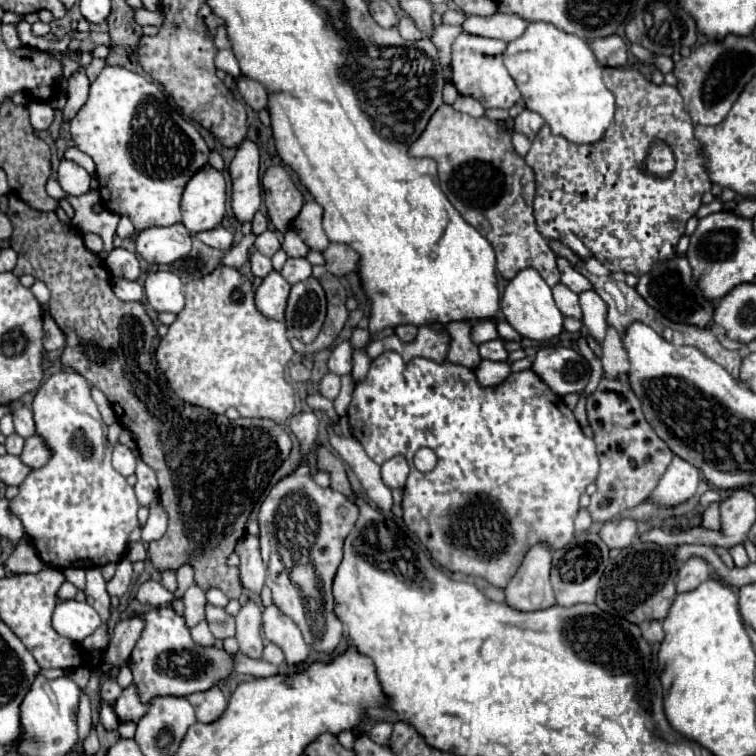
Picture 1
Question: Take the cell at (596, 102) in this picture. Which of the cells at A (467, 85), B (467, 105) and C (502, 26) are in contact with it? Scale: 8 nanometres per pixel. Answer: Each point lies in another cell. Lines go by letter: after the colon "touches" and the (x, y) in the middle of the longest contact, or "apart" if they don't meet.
A: touches (510, 74)
B: apart
C: touches (520, 34)

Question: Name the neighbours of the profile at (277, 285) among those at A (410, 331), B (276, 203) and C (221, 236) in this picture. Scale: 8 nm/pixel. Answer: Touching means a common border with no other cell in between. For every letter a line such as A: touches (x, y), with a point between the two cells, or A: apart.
A: apart
B: apart
C: apart

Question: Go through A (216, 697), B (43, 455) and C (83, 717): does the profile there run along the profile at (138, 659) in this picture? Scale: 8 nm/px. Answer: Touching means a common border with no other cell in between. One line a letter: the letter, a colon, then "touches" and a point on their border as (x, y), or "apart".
A: touches (202, 691)
B: apart
C: apart

